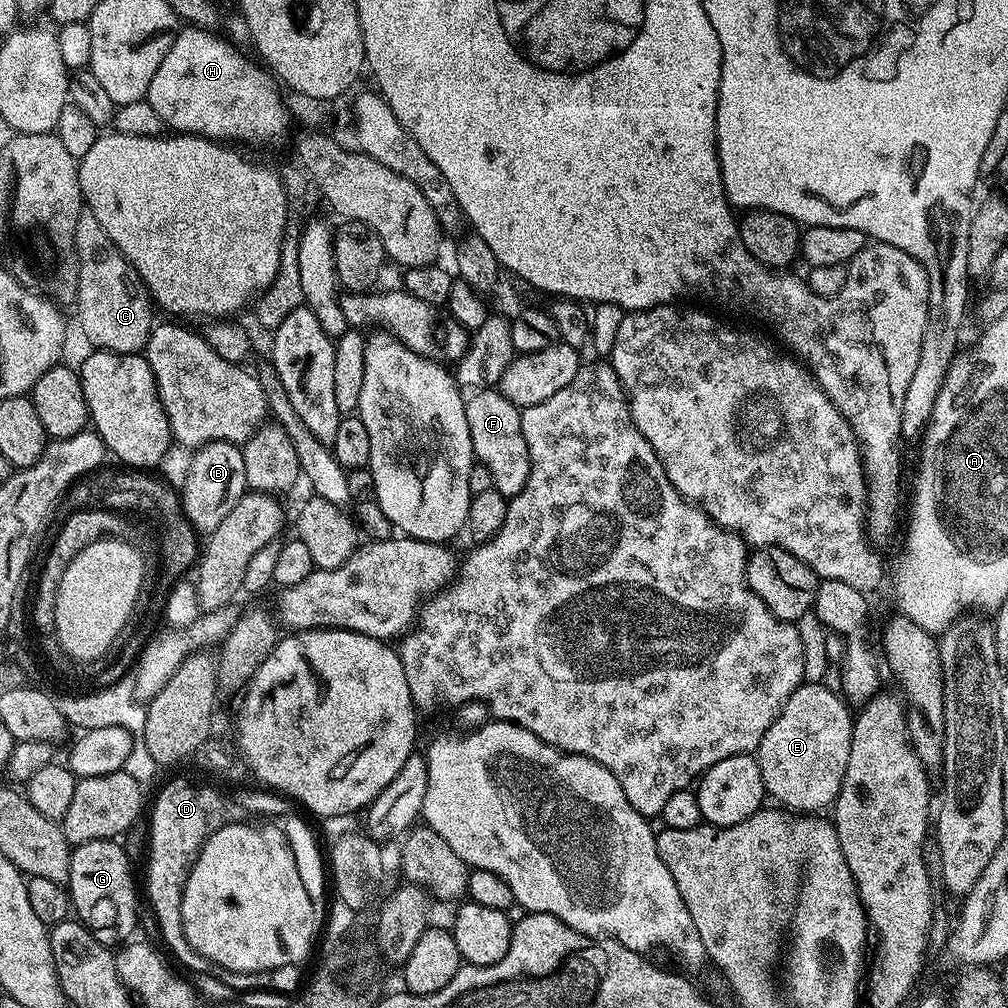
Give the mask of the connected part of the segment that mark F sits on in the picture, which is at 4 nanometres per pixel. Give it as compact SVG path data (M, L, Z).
M495 387L473 391L466 400L466 422L470 425L475 463L486 466L493 488L498 490L498 494L509 498L519 494L530 474L530 450L522 434L520 413L521 409L510 403Z

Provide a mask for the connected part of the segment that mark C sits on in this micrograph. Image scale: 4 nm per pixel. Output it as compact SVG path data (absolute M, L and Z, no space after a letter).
M87 210L81 211L74 234L70 237L71 243L76 243L74 255L76 258L76 316L80 319L80 328L84 331L86 339L92 343L91 347L105 352L122 352L125 354L136 354L148 343L148 336L152 333L154 319L152 320L152 308L154 301L148 295L148 288L142 282L138 270L130 266L130 262L110 242L106 230L98 223L98 218Z

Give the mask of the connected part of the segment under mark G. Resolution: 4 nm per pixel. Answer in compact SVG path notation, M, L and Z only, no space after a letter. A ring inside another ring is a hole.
M115 839L95 840L71 849L70 876L66 891L71 907L81 924L109 946L120 946L136 928L136 888L132 885L132 868L128 856Z

